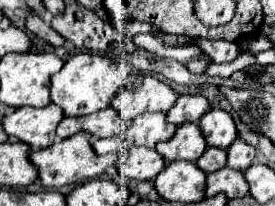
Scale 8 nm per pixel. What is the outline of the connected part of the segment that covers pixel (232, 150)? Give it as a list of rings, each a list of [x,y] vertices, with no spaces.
[[[235,139],[231,143],[231,147],[227,149],[227,165],[231,169],[239,169],[245,171],[255,159],[255,147],[251,147],[249,143],[245,143],[243,139]]]

